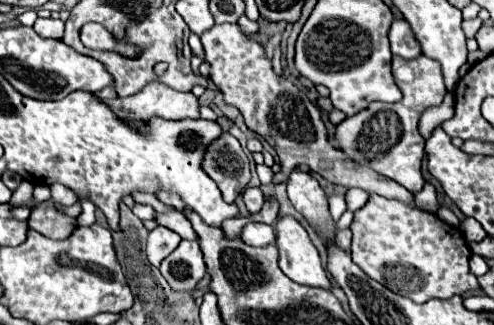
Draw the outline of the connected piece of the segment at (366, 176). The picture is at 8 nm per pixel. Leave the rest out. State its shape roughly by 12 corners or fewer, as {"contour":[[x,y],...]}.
{"contour":[[239,25],[201,35],[209,77],[277,151],[331,183],[415,207],[331,147],[319,107]]}

